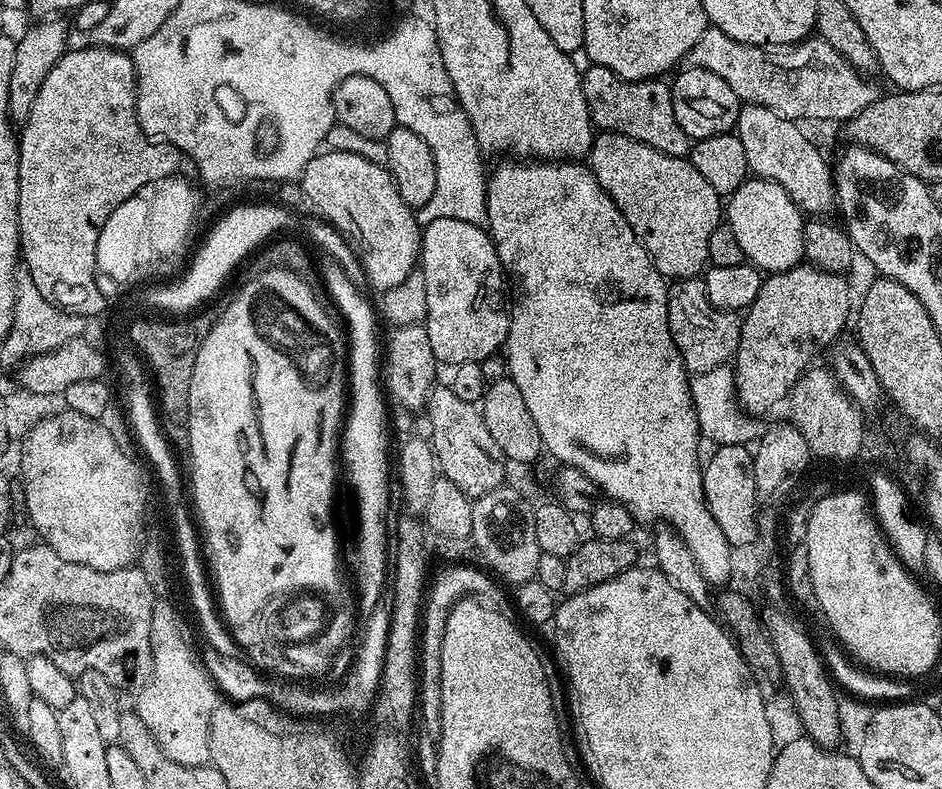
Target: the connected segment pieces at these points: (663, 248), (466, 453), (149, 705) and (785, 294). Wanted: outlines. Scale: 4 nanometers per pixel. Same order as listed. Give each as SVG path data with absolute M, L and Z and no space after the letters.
M601 131L592 141L590 167L602 190L606 190L614 206L618 206L622 218L626 218L630 230L634 230L642 242L646 254L650 254L661 276L673 281L691 280L709 267L710 234L714 234L716 227L722 223L722 198L687 159L662 154L617 132Z
M438 384L428 396L424 410L428 412L428 422L432 428L428 434L441 475L458 486L471 500L485 496L505 483L508 462L491 437L483 411L477 405L463 401L453 392L451 385Z
M169 602L157 608L155 621L150 622L152 676L139 689L140 701L134 705L134 711L168 757L193 768L210 761L210 718L218 703L218 689L192 641L193 629L188 629L174 604Z
M801 262L785 272L771 273L761 283L758 298L754 298L754 302L743 313L740 341L734 357L734 383L739 399L745 405L748 403L753 408L753 413L768 412L779 400L780 403L787 401L800 373L813 363L812 351L815 350L816 344L830 343L847 324L849 327L854 300L848 297L848 284L844 279L843 275Z

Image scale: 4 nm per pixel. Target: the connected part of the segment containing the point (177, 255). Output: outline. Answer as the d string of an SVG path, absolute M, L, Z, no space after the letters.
M181 175L158 178L142 186L142 190L138 190L130 198L126 198L122 206L115 208L110 218L106 218L102 234L98 234L97 273L101 277L109 276L116 284L136 284L135 286L155 281L157 278L175 277L185 267L193 247L192 227L196 224L196 192L192 189L192 183L191 179Z

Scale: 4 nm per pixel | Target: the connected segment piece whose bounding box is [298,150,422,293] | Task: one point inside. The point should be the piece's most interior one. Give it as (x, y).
(359, 198)

